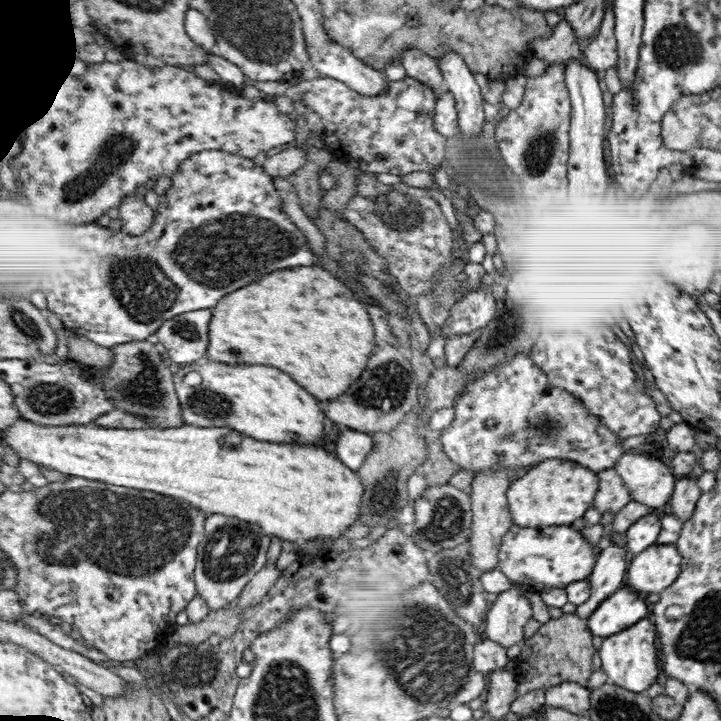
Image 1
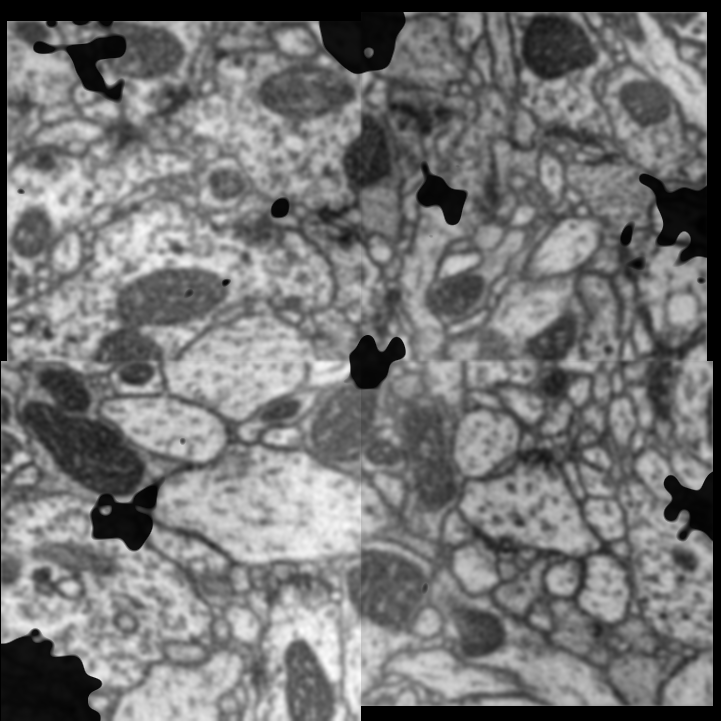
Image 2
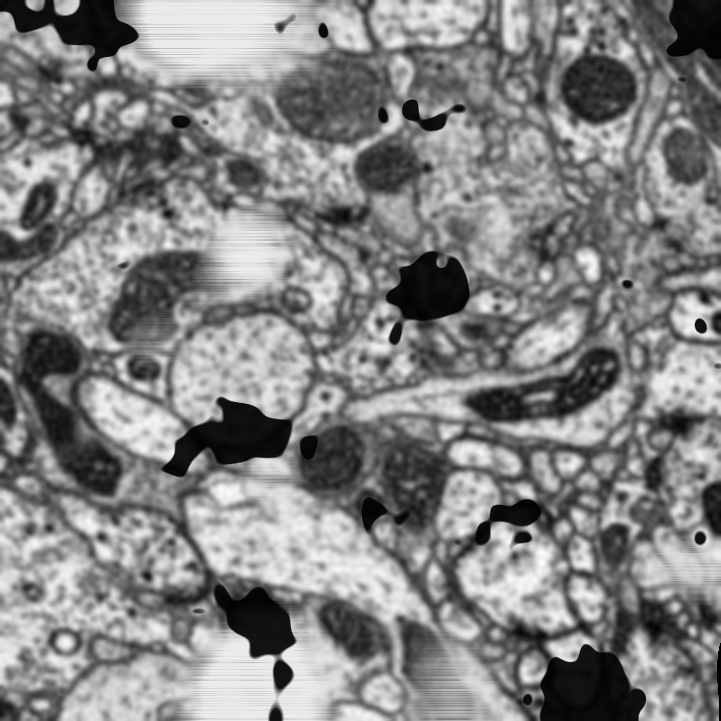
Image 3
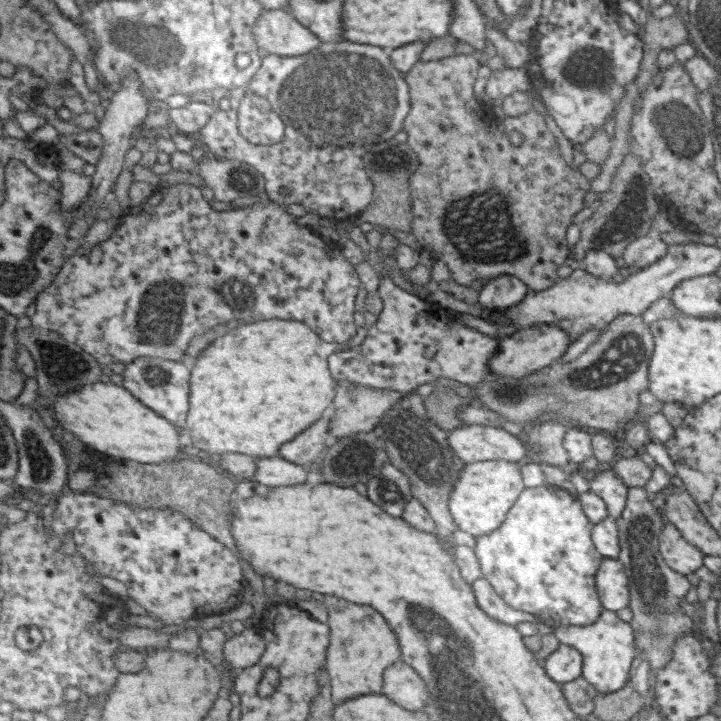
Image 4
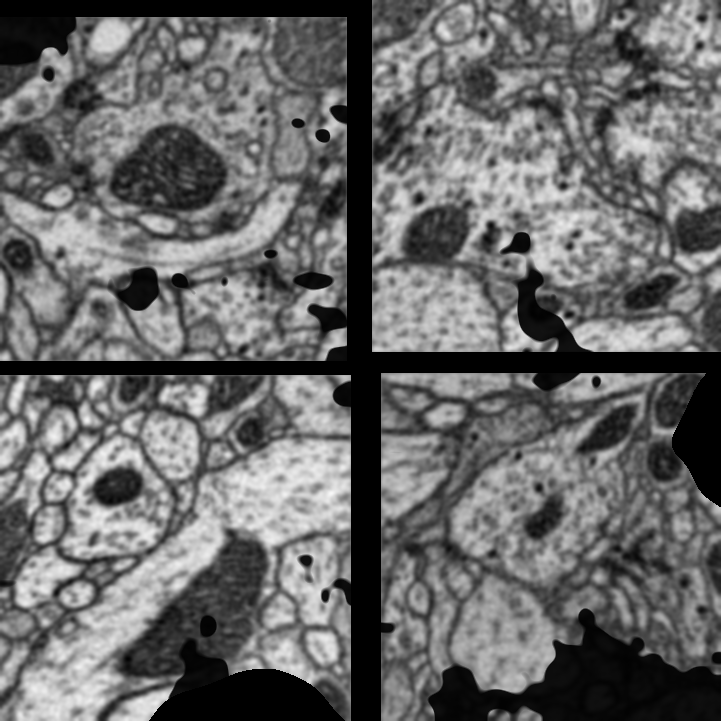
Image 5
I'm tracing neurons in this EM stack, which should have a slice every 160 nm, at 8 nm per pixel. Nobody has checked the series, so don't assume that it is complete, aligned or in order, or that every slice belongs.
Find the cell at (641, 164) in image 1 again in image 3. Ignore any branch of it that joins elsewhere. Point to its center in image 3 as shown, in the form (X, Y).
(598, 86)

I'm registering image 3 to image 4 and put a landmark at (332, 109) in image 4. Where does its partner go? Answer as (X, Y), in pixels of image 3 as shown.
(335, 107)

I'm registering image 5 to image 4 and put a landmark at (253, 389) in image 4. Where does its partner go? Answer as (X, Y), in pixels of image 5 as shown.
(437, 323)

